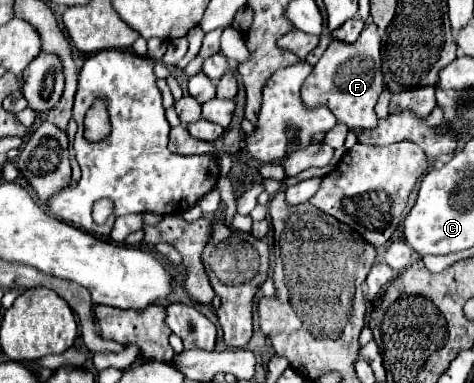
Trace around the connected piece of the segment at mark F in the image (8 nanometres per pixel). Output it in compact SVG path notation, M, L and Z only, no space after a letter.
M373 23L365 25L355 43L341 43L333 39L313 67L313 73L305 79L301 89L301 99L305 105L327 105L337 121L345 123L353 131L373 129L377 125L377 115L373 111L379 93L383 91L383 71L381 71L381 39Z

